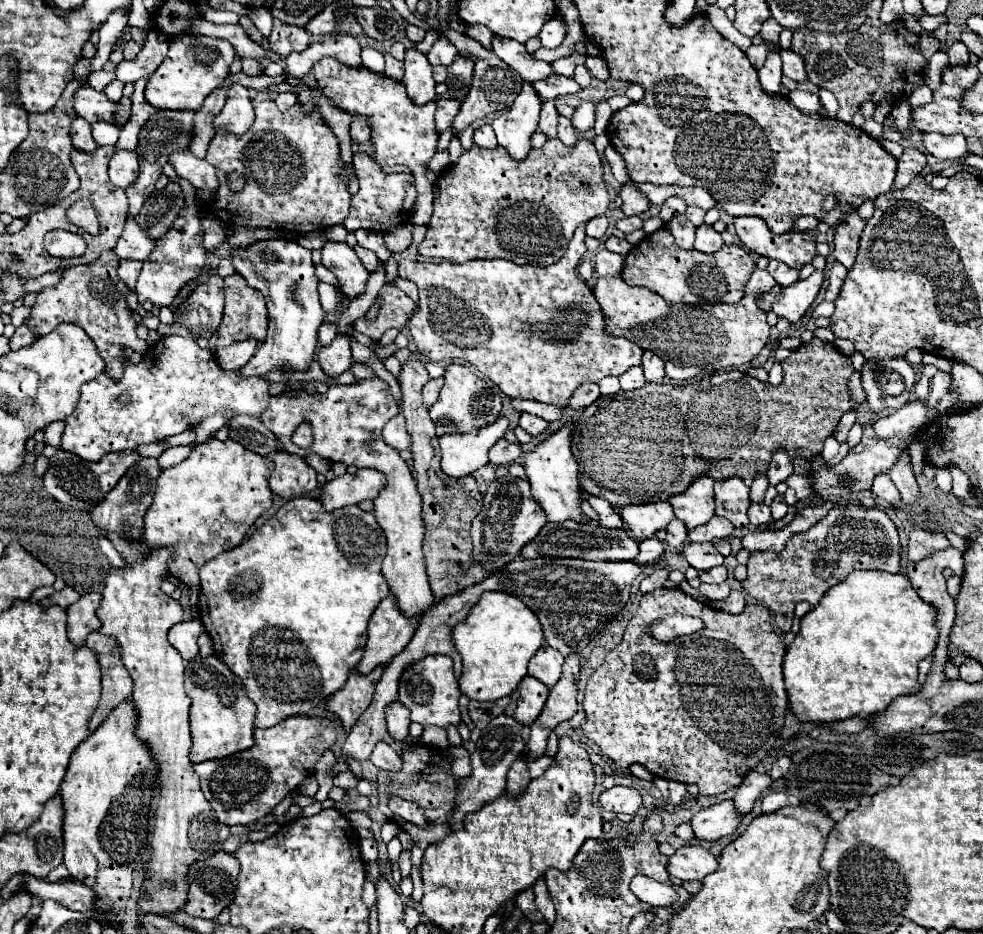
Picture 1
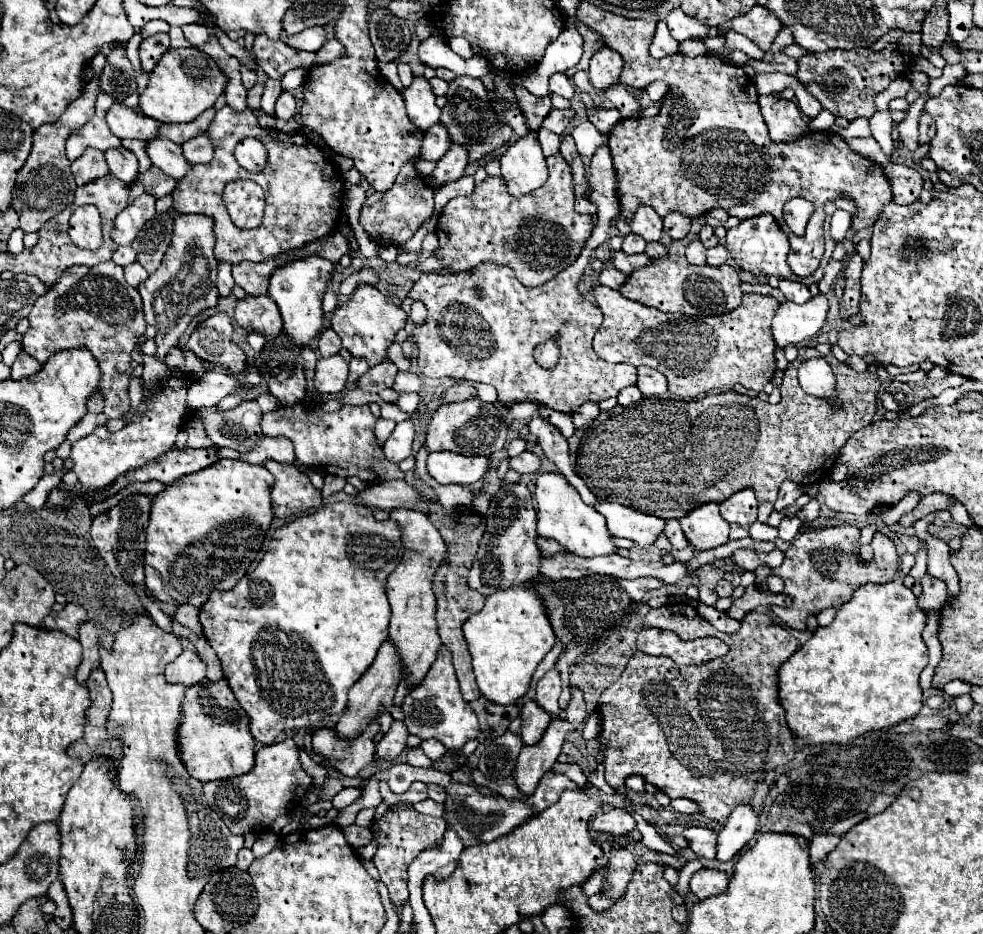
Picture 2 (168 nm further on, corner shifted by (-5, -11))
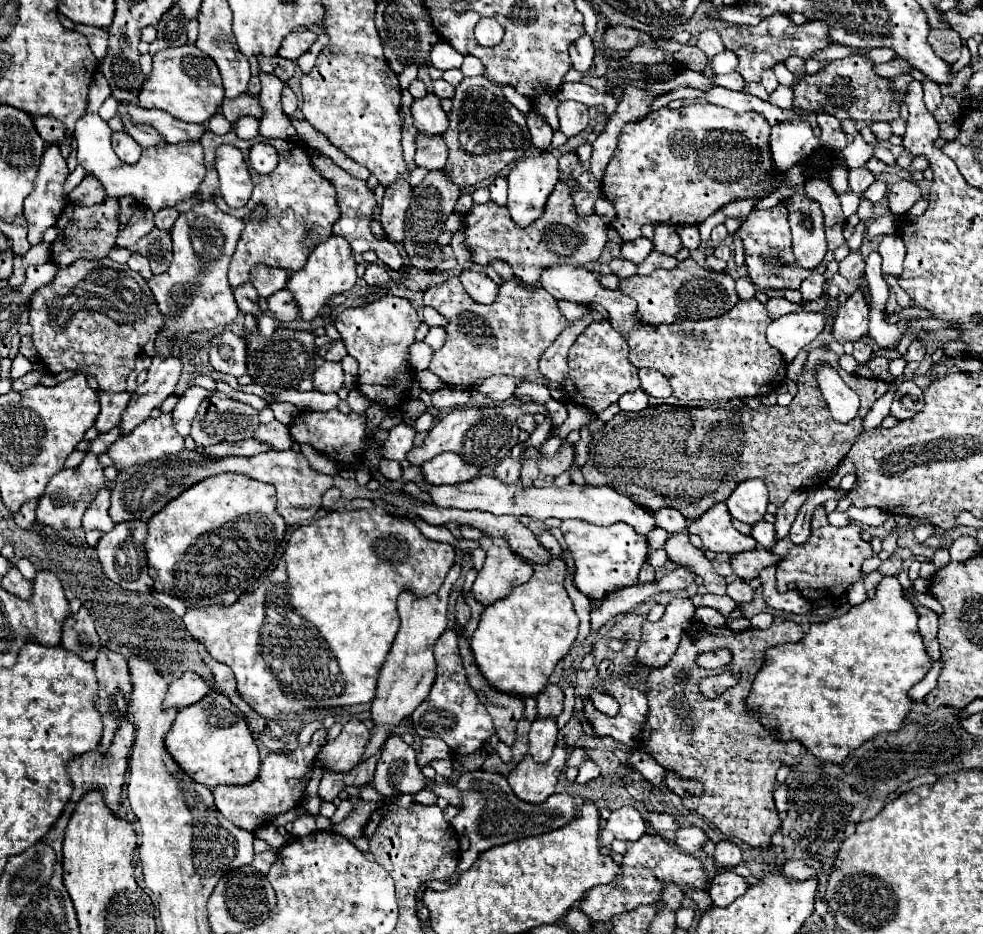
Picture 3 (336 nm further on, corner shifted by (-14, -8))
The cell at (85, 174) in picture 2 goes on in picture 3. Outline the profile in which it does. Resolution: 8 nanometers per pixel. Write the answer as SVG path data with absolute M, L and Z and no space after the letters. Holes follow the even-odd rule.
M87 177L83 179L71 193L69 193L69 201L75 205L97 205L105 199L103 195L103 185L99 185L99 181L95 177Z

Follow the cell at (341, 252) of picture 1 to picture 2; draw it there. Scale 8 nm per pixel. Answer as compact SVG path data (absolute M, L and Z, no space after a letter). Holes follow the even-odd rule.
M358 286L350 296L350 300L334 310L334 318L332 318L332 330L342 338L342 346L348 348L352 356L364 356L370 366L376 366L386 358L386 348L394 342L396 332L404 328L404 324L406 324L406 312L398 306L392 306L376 286Z

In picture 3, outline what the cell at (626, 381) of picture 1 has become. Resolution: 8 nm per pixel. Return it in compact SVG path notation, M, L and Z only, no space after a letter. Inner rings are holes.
M635 391L635 393L625 393L617 405L621 411L627 411L627 413L633 413L633 411L643 411L647 407L647 401L649 401L649 395L645 391Z

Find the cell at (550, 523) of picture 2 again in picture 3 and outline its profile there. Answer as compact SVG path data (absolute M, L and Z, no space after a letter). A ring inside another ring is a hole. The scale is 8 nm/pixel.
M567 519L567 521L563 521L561 531L565 535L567 547L573 553L575 567L577 567L573 585L589 597L591 605L599 607L603 603L603 599L607 599L609 593L615 593L619 589L625 589L625 587L631 587L637 583L641 565L647 559L647 539L643 535L635 533L635 529L631 529L625 523L597 527L587 521Z

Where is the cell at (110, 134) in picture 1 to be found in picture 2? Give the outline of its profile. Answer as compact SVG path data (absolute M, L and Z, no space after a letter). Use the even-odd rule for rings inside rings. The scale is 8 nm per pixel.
M108 94L98 96L94 118L84 128L74 132L66 142L66 154L68 154L70 160L76 160L76 158L80 157L86 146L94 146L94 148L98 148L102 152L122 146L122 142L110 132L110 128L104 122L104 112L112 104L114 104L112 96L108 96Z

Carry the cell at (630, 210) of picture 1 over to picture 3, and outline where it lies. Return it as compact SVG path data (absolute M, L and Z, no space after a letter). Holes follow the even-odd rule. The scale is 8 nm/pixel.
M665 223L655 225L655 241L653 243L655 243L655 249L665 255L675 255L681 249L681 241L679 241L679 235L675 233L675 227L665 225Z

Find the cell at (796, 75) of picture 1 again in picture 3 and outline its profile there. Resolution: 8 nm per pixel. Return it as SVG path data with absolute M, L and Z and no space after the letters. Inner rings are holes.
M817 115L817 123L821 127L821 147L829 151L843 151L847 145L845 133L841 131L841 121L833 119L831 115Z

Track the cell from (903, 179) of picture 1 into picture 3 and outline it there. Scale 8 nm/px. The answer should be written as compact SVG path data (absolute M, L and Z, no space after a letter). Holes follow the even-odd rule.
M897 181L887 195L889 211L893 215L905 215L919 199L921 199L921 191L913 181Z

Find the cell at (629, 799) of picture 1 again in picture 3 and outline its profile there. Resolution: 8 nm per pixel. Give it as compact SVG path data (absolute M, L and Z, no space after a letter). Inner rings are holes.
M621 807L611 813L605 827L601 829L601 845L609 847L615 839L637 841L645 833L647 825L641 813L633 807Z

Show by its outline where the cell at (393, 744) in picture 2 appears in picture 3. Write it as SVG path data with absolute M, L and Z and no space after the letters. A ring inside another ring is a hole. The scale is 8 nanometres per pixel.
M391 735L377 763L377 773L373 781L377 793L385 797L395 797L405 793L415 795L431 783L435 781L427 779L417 767L415 751L407 743L403 743L399 735Z

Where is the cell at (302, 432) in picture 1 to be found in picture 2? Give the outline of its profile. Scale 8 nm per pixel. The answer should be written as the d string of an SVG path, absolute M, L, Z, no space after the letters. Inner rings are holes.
M262 436L260 446L256 446L256 450L252 450L250 454L238 454L236 450L230 450L230 448L218 448L218 456L220 458L240 458L252 464L264 464L266 460L294 464L294 446L284 436L276 436L276 438Z

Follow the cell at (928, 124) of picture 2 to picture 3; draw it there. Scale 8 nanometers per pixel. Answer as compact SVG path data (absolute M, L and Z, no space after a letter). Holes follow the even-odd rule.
M921 81L923 83L923 89L925 89L925 105L929 109L929 113L933 113L939 105L941 105L941 91L939 91L939 85L935 85L933 81Z

